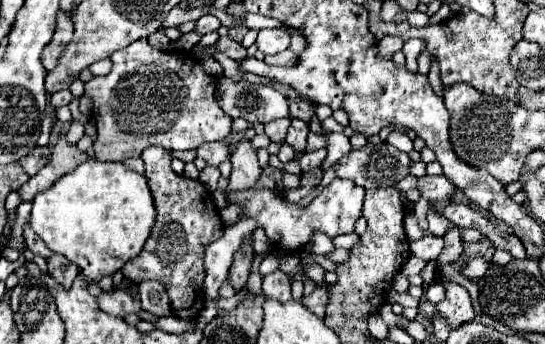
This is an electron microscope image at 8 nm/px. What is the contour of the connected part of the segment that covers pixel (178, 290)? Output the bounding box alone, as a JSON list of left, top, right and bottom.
[123,144,223,318]

